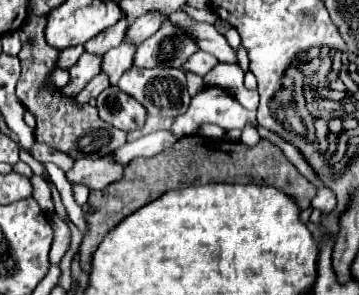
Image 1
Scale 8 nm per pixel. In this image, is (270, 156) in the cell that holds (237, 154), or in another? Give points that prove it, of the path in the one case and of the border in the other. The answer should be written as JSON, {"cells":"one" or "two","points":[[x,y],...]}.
{"cells":"one","points":[[251,157]]}

